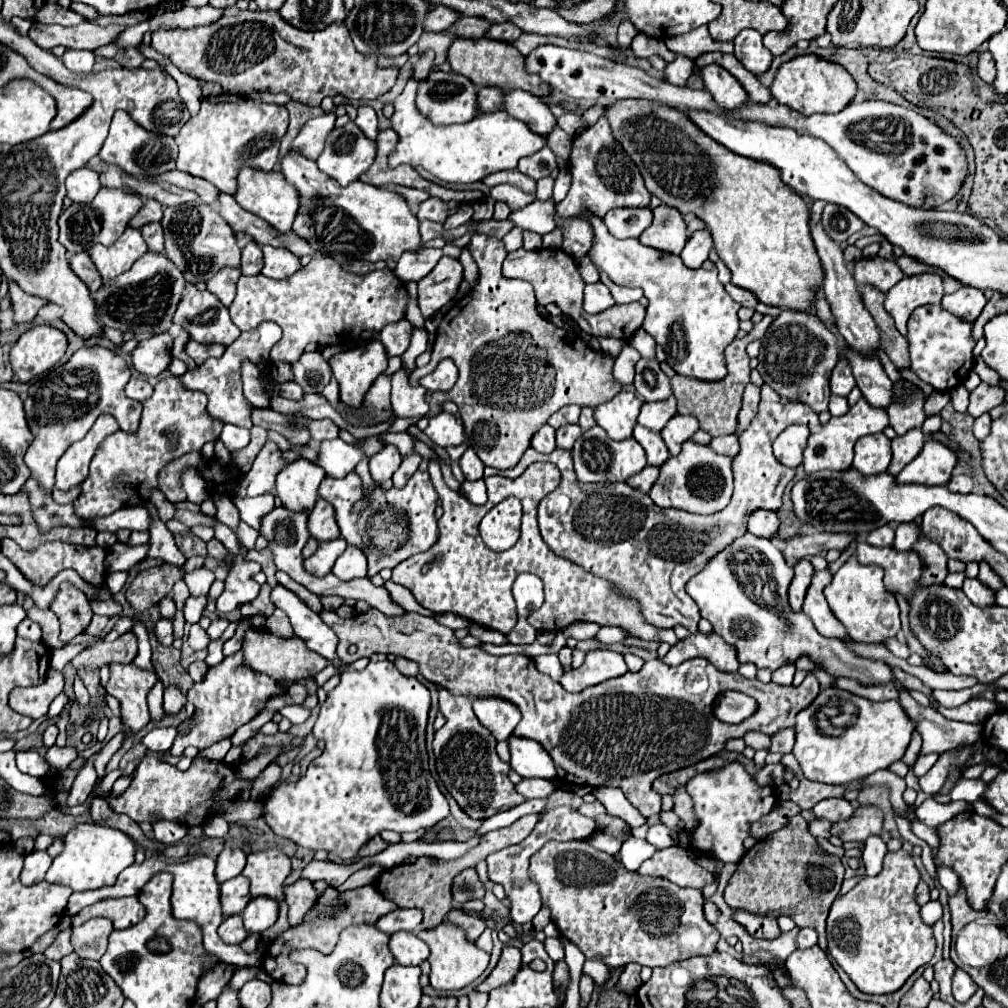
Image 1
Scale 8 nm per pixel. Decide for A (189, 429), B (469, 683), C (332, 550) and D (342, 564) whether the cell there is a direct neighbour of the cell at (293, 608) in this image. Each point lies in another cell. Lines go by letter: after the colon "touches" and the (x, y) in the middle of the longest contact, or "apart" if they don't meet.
A: apart
B: touches (336, 639)
C: apart
D: apart

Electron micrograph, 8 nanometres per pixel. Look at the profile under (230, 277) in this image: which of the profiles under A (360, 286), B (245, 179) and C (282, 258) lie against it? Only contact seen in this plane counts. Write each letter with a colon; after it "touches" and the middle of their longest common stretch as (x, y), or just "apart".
A: touches (236, 291)
B: apart
C: apart

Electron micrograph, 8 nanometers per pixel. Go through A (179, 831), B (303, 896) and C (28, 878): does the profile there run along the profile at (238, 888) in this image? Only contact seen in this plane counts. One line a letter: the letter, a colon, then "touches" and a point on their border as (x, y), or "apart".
A: apart
B: apart
C: apart

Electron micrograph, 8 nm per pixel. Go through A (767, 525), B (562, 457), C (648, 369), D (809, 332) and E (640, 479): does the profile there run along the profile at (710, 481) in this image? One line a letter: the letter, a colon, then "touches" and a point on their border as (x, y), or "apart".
A: apart
B: touches (697, 512)
C: apart
D: apart
E: touches (655, 481)

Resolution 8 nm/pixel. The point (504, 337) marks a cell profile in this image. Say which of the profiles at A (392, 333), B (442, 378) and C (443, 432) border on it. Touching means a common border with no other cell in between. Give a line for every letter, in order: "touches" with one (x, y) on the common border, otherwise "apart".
A: apart
B: touches (435, 368)
C: touches (464, 431)

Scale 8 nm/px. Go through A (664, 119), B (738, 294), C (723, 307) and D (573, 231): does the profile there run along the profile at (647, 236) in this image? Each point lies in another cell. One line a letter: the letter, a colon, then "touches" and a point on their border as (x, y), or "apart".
A: touches (675, 208)
B: apart
C: touches (657, 248)
D: apart

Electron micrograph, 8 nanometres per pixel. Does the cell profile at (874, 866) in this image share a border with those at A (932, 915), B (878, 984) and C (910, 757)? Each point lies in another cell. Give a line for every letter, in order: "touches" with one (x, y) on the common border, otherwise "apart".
A: apart
B: touches (881, 867)
C: apart

